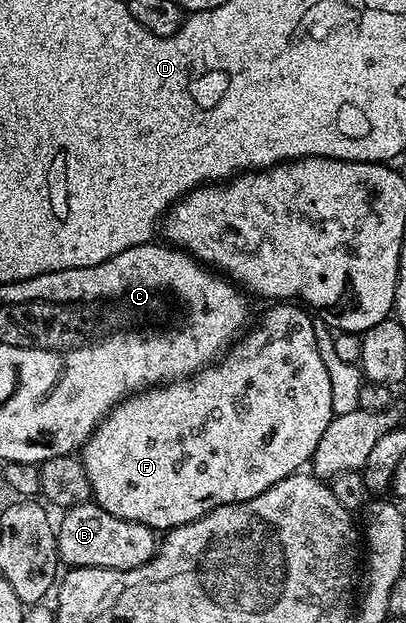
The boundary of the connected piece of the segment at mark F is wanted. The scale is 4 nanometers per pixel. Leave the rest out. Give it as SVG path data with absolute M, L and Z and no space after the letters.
M276 302L269 308L272 309L261 318L257 328L249 327L219 359L208 367L193 372L191 376L169 380L157 387L145 388L142 392L133 392L112 407L108 415L96 425L92 437L86 441L83 448L79 449L78 459L84 464L86 478L90 478L92 500L102 510L106 510L106 514L114 514L114 518L138 522L146 525L147 528L157 530L177 528L186 522L194 522L202 518L207 512L212 512L220 506L258 498L262 490L270 490L270 486L282 482L282 478L293 476L311 461L318 441L322 439L326 426L330 426L333 418L330 377L323 361L326 356L323 351L320 352L320 340L316 337L315 326L312 325L313 317L299 303Z

